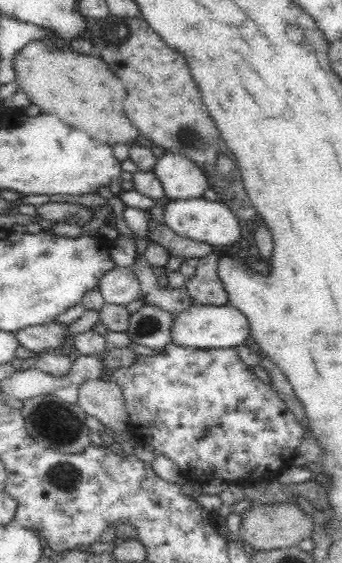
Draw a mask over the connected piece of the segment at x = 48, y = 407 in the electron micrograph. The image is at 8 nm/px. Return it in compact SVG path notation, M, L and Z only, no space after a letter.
M41 394L23 400L20 412L25 420L26 432L45 449L73 455L85 451L92 444L89 438L90 429L85 422L87 414L78 402L71 404L55 395Z

